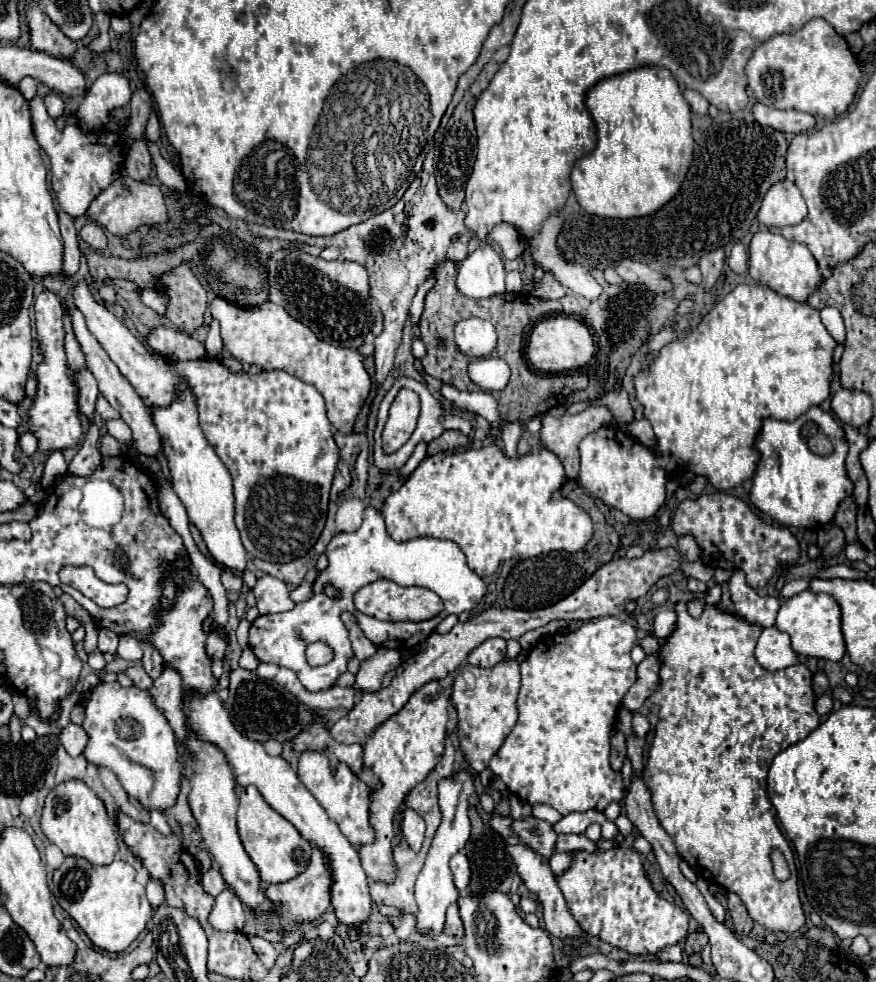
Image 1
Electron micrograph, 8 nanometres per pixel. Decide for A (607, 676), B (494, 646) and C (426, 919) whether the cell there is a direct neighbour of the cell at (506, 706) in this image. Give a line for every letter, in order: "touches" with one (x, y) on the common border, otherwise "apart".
A: touches (515, 722)
B: touches (483, 667)
C: touches (470, 768)

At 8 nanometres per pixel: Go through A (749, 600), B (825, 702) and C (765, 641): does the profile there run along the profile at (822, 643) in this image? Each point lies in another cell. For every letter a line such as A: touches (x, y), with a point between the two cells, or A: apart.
A: touches (776, 613)
B: apart
C: touches (788, 639)

